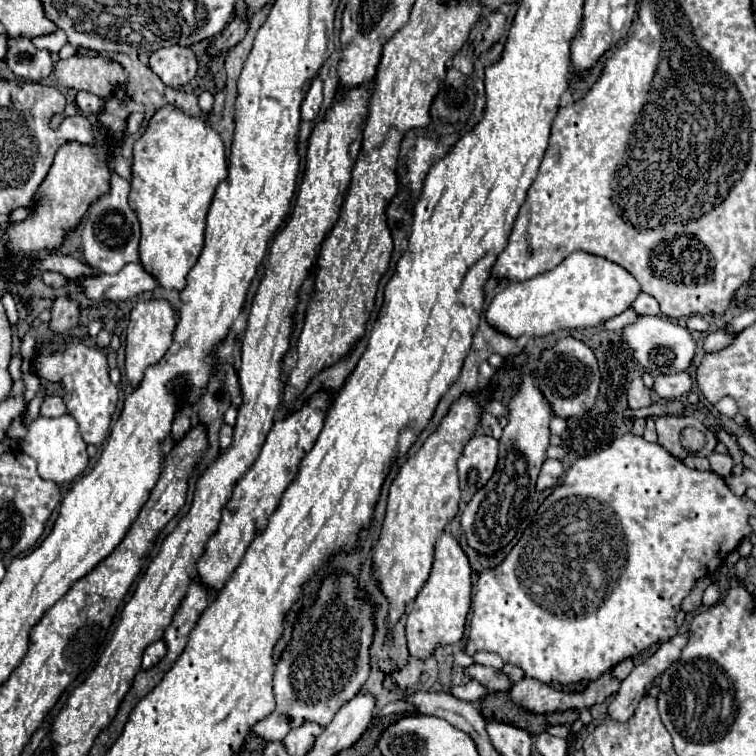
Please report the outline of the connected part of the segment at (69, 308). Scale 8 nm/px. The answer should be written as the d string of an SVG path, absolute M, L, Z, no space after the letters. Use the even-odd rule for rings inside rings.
M59 297L53 307L51 307L51 321L49 321L49 329L53 333L65 333L73 327L77 327L79 323L79 305L73 303L67 297Z

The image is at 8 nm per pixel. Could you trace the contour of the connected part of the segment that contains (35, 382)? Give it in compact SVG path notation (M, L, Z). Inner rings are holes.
M23 374L22 380L25 384L24 398L27 404L31 401L33 397L37 394L40 389L40 379L33 374Z

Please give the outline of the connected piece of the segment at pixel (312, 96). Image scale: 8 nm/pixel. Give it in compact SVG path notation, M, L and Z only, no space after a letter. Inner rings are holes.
M317 77L313 81L313 85L311 85L311 89L309 89L303 105L301 105L301 117L303 117L303 121L313 121L315 119L315 115L317 115L317 111L321 107L321 101L323 101L323 83Z

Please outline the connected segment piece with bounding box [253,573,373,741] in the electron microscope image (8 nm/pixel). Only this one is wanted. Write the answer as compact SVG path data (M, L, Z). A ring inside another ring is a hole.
M349 573L327 577L319 589L319 599L315 601L315 605L299 615L299 623L293 629L293 641L287 645L285 653L281 655L281 661L275 667L273 691L275 691L277 707L269 717L257 721L253 731L265 741L283 741L283 737L291 729L307 721L325 727L339 711L339 707L351 701L363 687L369 675L371 639L373 639L373 605L365 599L365 593L357 585L355 577L351 577Z

